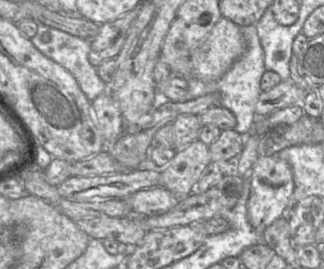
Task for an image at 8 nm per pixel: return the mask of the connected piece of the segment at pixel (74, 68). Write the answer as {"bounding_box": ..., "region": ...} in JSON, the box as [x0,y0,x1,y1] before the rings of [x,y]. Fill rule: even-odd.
{"bounding_box":[31,23,109,102],"region":[[[38,23],[37,33],[31,41],[42,54],[73,75],[90,102],[100,94],[109,91],[109,86],[101,80],[97,69],[89,62],[91,41],[42,23]],[[46,33],[50,34],[50,40],[47,43],[41,38]]]}

